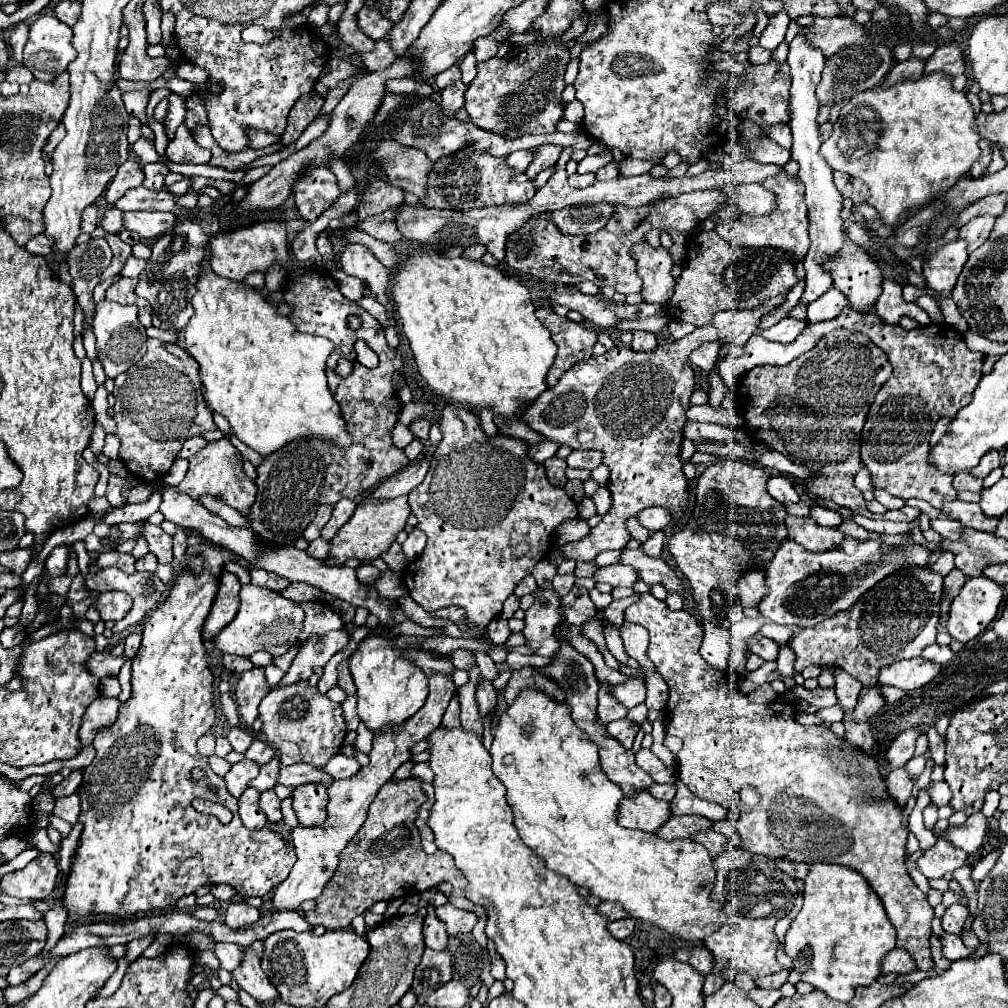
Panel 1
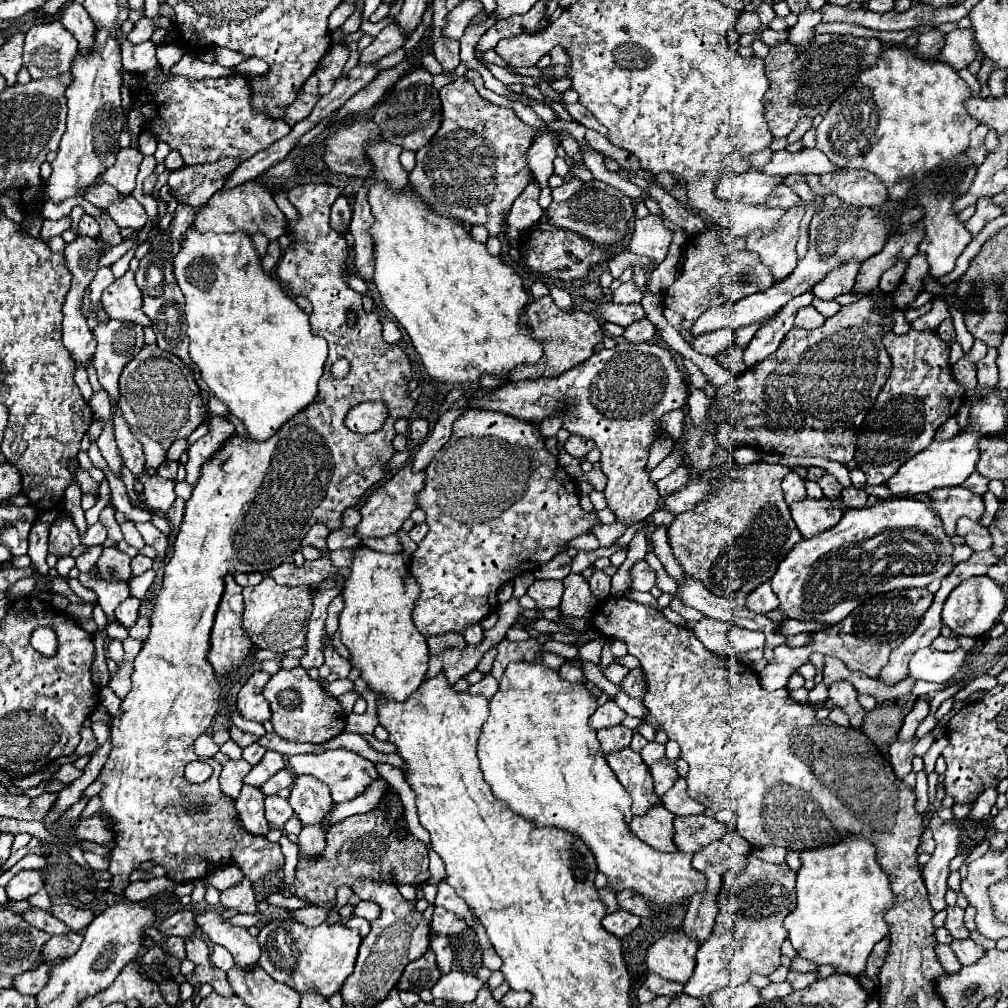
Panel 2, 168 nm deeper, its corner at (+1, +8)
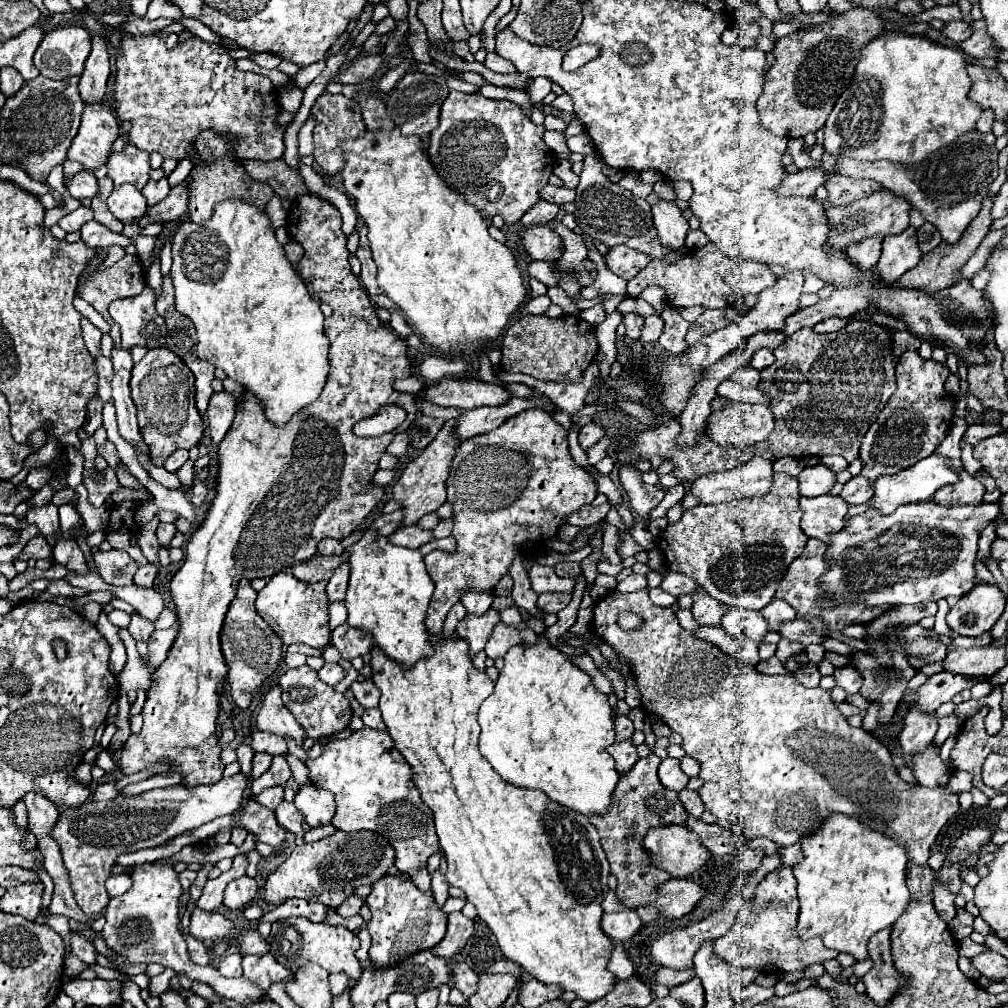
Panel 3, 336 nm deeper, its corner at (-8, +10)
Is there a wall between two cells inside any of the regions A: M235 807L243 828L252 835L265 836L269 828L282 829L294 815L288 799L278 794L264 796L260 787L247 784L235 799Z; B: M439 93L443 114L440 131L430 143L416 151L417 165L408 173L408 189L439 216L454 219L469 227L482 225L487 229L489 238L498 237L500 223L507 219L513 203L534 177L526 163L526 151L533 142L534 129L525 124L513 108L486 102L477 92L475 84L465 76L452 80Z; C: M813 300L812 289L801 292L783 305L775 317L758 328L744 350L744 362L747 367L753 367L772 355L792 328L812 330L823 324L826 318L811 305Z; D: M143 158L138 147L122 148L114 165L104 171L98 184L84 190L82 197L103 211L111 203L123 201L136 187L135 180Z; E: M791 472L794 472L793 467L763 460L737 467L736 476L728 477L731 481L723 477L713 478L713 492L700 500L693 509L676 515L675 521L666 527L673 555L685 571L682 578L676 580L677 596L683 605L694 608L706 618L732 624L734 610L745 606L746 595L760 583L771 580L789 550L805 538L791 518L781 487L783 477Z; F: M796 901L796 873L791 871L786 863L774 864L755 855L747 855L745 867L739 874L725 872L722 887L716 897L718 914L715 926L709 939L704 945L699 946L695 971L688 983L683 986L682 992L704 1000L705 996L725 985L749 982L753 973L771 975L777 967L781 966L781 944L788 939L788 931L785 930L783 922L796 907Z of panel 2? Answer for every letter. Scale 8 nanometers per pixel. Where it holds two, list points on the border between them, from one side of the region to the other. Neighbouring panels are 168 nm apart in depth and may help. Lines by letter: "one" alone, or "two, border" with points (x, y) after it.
A: two, border (264, 796), (264, 817), (270, 827)
B: one
C: two, border (810, 305), (804, 306), (793, 317), (793, 327)
D: two, border (100, 181), (107, 182), (126, 195)
E: two, border (685, 573), (694, 576), (707, 590), (717, 596), (732, 599), (737, 607)
F: one

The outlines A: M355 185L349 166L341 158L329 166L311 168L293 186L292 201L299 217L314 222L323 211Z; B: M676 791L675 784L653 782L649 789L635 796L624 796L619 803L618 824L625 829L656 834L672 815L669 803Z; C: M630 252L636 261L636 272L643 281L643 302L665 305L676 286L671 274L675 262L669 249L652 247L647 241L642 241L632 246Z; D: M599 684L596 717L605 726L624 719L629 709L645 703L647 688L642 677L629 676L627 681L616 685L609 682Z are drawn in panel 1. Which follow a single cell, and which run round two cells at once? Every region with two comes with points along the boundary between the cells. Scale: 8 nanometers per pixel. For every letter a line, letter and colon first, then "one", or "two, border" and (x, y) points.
A: two, border (329, 166), (329, 169), (336, 177), (341, 193)
B: two, border (646, 790), (656, 798), (663, 799), (668, 804)
C: one
D: two, border (610, 685), (608, 687), (610, 693), (628, 709)

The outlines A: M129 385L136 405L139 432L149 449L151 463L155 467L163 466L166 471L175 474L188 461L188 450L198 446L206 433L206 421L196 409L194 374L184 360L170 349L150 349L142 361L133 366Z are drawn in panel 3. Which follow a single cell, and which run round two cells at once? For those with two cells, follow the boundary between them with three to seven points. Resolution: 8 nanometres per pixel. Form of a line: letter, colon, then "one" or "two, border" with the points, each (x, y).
A: two, border (187, 450), (177, 449), (163, 463), (163, 466)

